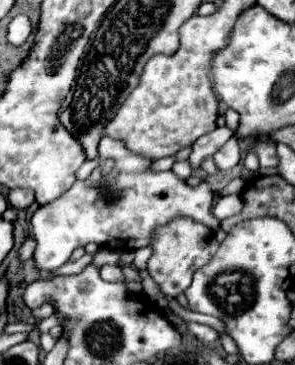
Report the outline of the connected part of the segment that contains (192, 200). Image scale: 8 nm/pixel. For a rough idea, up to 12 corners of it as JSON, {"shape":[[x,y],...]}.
{"shape":[[121,140],[101,186],[77,180],[31,218],[37,268],[77,246],[137,250],[189,216],[213,230],[213,192]]}

